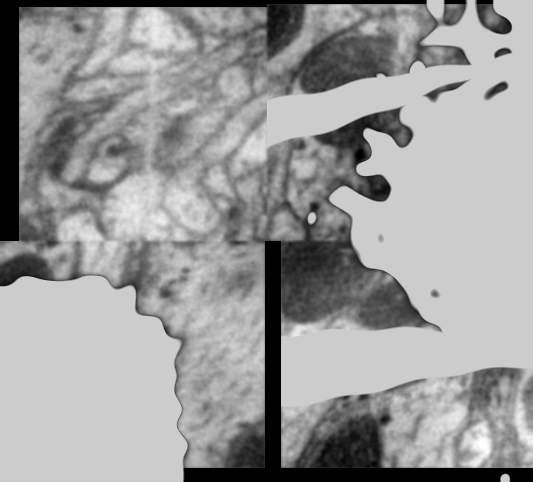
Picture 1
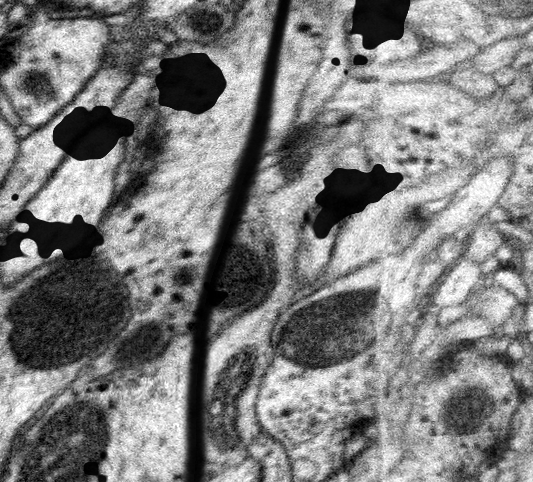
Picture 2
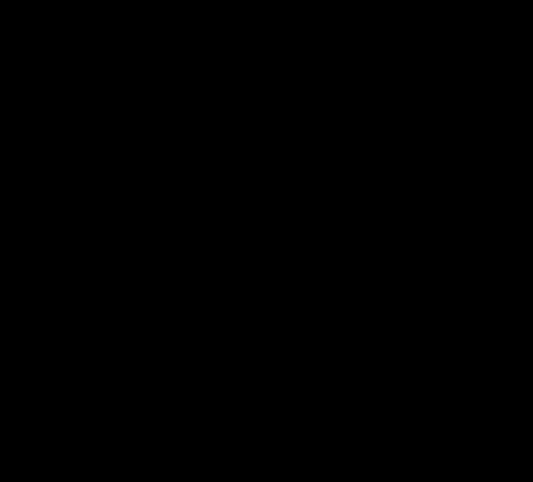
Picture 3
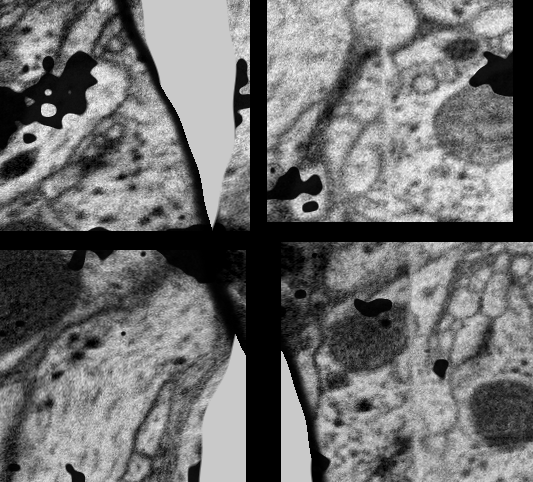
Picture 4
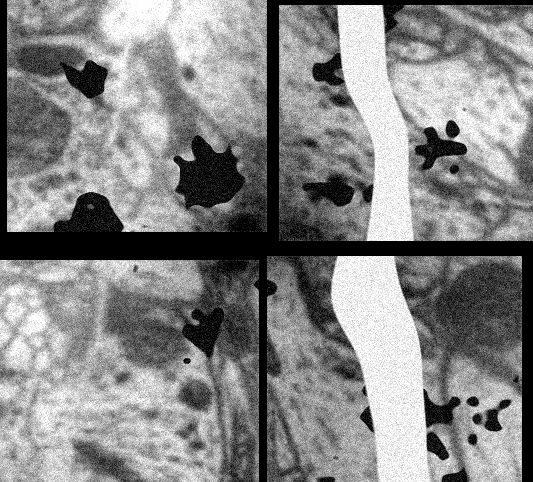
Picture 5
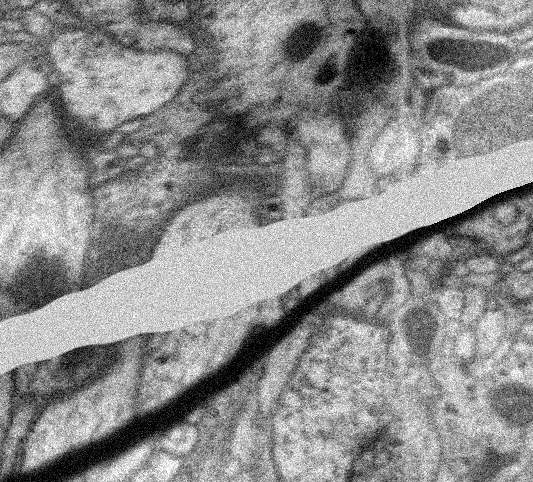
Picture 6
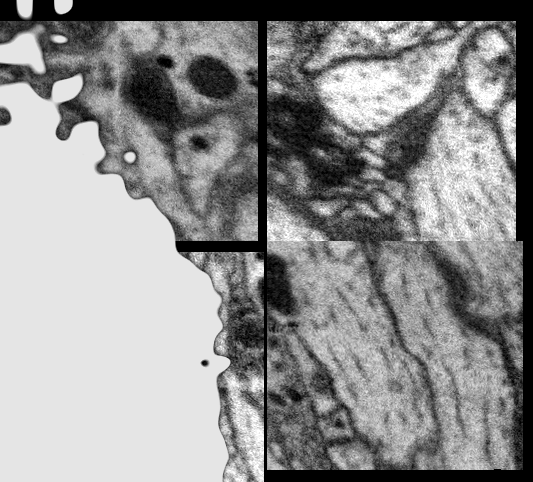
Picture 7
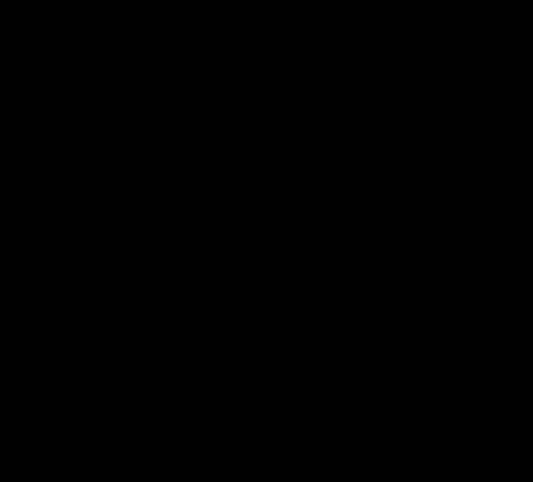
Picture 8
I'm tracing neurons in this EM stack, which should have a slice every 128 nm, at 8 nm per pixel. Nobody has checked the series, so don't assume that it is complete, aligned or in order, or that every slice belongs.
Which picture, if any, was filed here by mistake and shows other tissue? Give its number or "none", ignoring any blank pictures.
none

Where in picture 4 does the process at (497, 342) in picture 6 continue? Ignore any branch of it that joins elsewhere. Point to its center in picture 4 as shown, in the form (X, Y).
(495, 304)

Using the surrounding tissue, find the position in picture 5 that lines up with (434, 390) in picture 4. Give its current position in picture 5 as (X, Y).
(50, 402)

